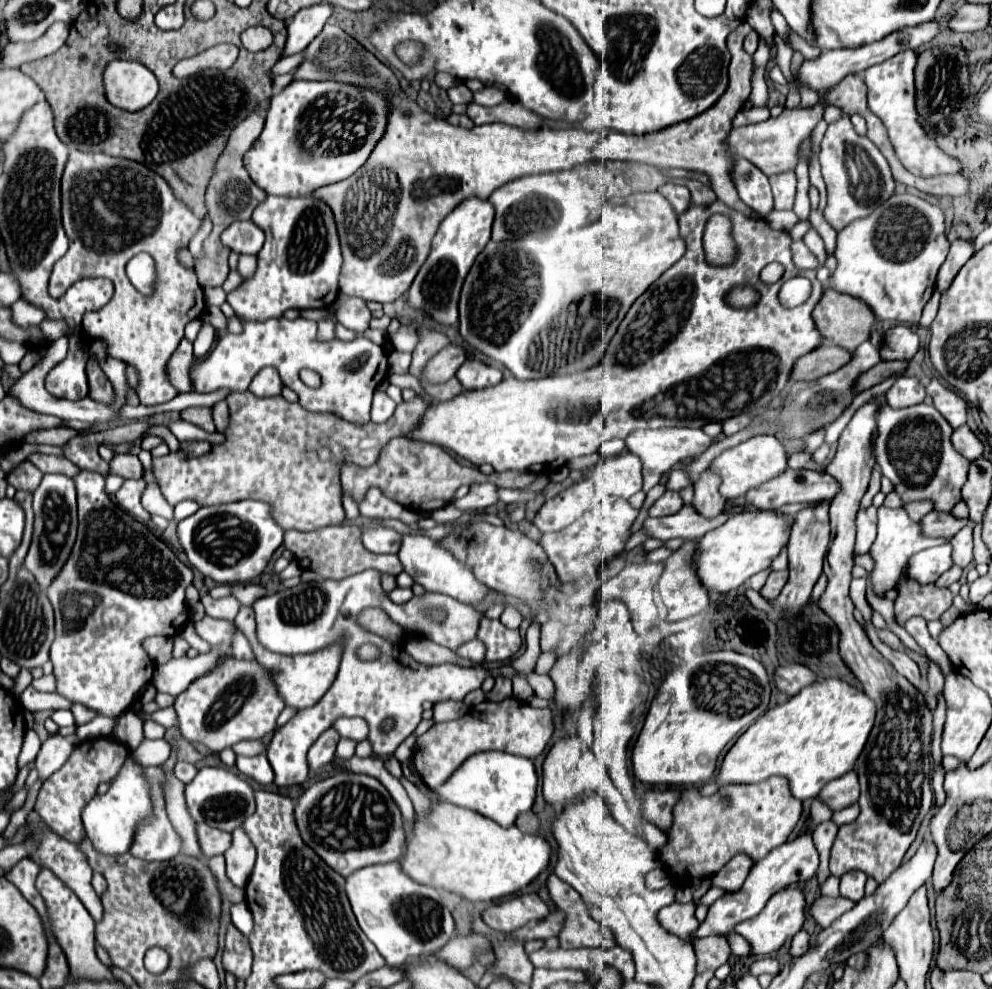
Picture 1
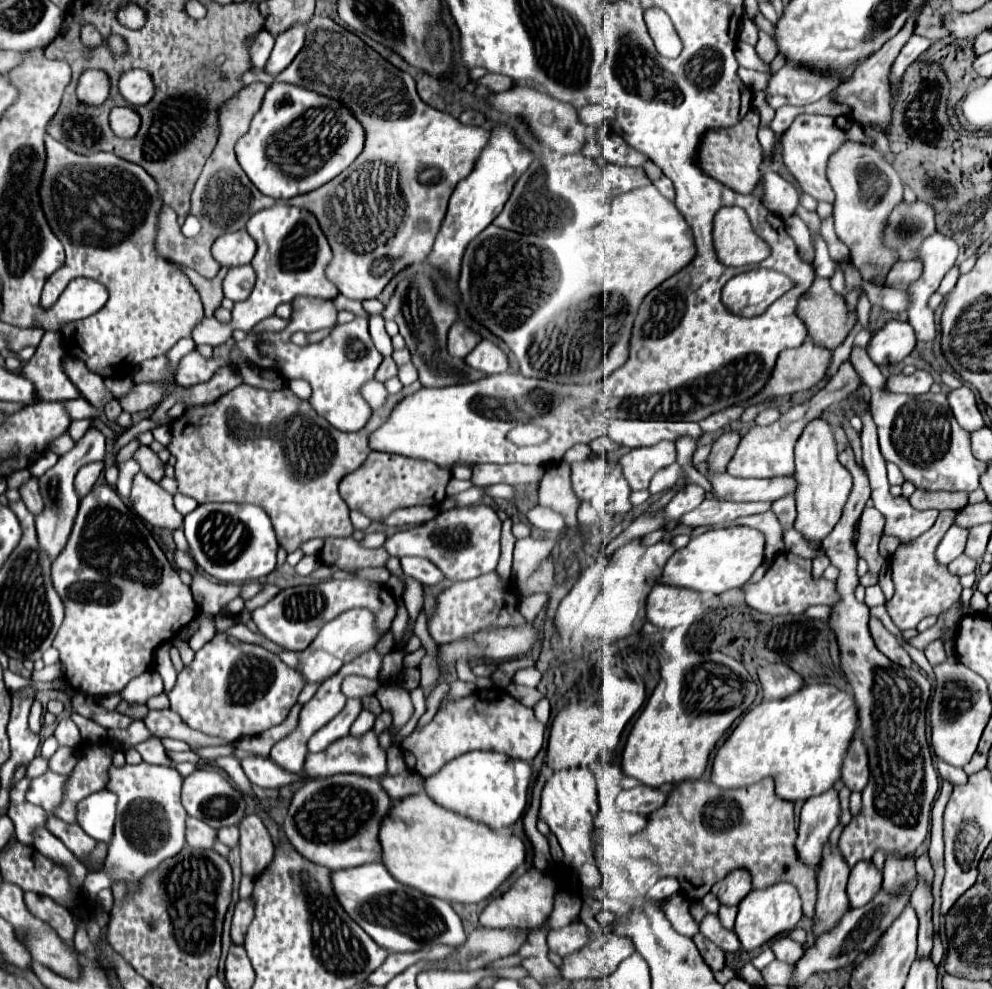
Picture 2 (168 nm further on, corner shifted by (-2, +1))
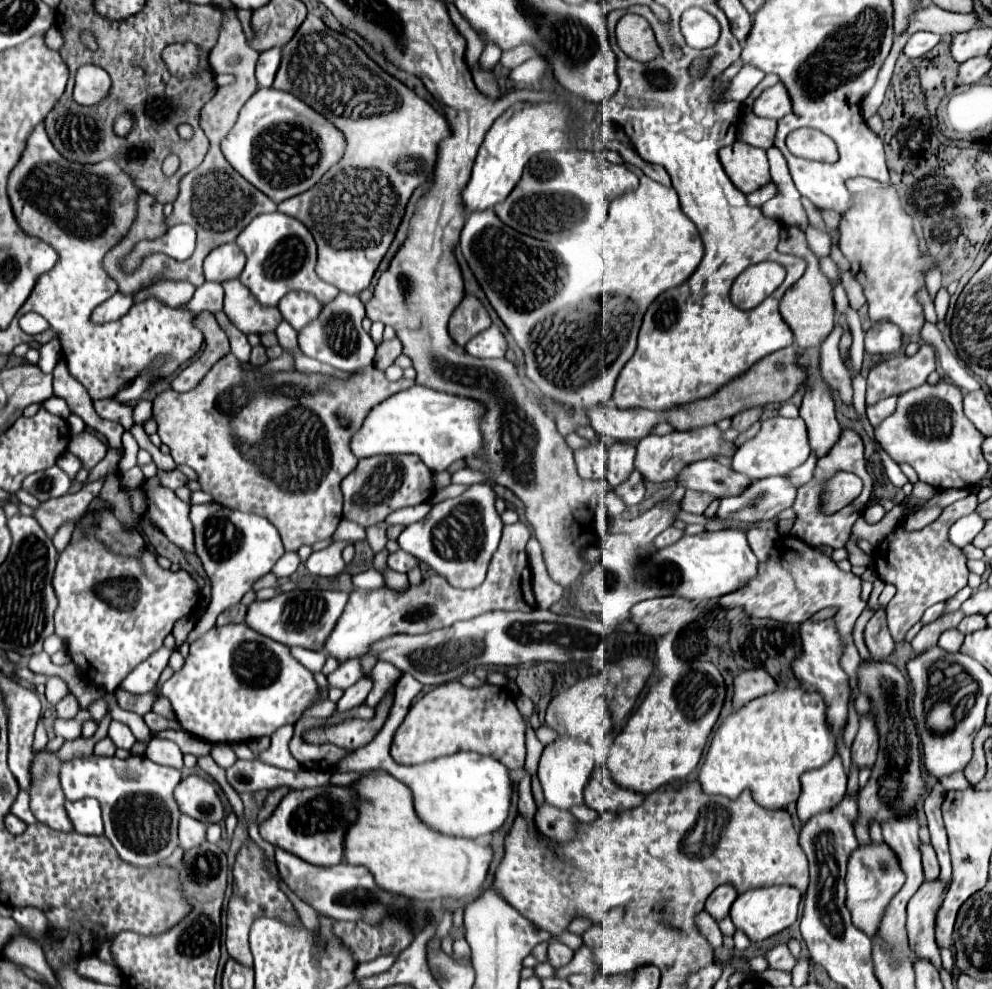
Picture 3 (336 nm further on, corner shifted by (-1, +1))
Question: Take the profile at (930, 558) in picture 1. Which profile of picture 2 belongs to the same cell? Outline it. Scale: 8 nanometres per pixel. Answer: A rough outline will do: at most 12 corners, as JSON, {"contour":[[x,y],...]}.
{"contour":[[952,525],[936,547],[936,561],[950,565],[962,555],[968,529]]}

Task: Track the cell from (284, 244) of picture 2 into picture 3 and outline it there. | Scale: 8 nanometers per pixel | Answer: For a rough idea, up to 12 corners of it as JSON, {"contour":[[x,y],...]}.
{"contour":[[285,213],[257,215],[237,237],[239,281],[261,305],[289,291],[321,303],[339,289],[315,273],[317,245]]}

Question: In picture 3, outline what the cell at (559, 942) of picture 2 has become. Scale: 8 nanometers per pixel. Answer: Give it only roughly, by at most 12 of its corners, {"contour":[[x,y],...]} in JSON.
{"contour":[[557,939],[549,941],[547,963],[555,969],[573,959],[573,951]]}

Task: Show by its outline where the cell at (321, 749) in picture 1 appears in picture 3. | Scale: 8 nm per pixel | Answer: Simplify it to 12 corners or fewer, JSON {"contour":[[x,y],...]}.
{"contour":[[369,677],[345,689],[337,701],[339,711],[365,703],[371,687]]}

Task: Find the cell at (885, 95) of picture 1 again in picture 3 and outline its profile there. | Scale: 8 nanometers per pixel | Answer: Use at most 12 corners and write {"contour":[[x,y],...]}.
{"contour":[[927,31],[911,35],[903,53],[909,59],[925,55],[941,35]]}

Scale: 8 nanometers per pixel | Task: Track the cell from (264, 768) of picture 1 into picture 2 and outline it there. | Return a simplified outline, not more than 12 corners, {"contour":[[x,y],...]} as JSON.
{"contour":[[244,757],[250,783],[272,789],[294,781],[274,761]]}

